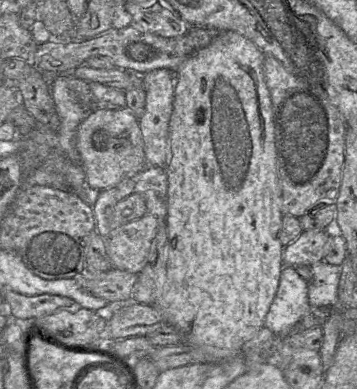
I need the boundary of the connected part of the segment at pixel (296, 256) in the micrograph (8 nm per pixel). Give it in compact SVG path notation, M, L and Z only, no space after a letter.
M303 230L296 240L284 247L286 266L312 266L324 261L331 230Z

